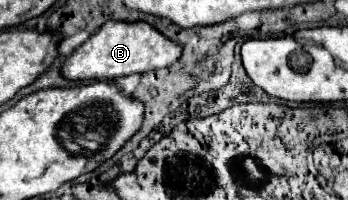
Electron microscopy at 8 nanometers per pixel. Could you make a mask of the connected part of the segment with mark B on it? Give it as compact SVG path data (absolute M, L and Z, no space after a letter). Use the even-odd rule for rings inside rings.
M108 20L62 64L62 76L68 80L106 80L128 74L144 74L148 70L172 66L180 58L180 52L180 44L172 42L156 28L150 28L150 24Z

